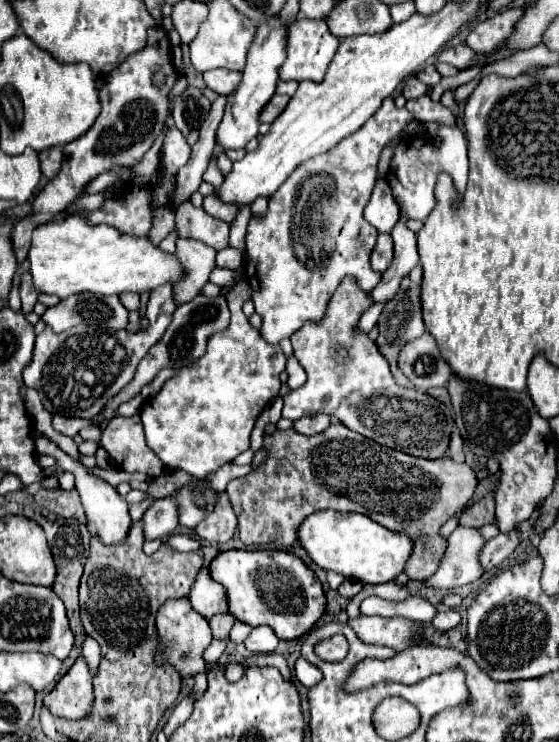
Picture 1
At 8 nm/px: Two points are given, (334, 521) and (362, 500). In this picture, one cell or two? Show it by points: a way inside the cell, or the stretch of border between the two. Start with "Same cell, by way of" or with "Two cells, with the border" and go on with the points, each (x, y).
Two cells, with the border (307, 518), (314, 512), (332, 509), (338, 512), (354, 511), (364, 514), (364, 516), (368, 516), (368, 518), (378, 523)

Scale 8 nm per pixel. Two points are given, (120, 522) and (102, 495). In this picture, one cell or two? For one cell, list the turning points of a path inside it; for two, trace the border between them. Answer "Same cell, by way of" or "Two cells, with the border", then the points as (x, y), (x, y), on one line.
Same cell, by way of (112, 514)

